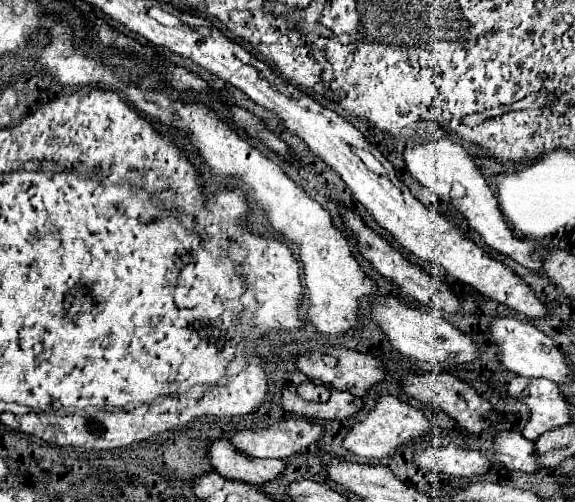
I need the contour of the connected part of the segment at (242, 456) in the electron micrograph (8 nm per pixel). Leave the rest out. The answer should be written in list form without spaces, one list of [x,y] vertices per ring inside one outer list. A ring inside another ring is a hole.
[[[225,439],[213,441],[207,449],[207,455],[219,475],[227,479],[239,479],[245,483],[253,483],[253,485],[273,481],[281,477],[285,471],[283,459],[253,459],[251,455],[239,451],[233,443]]]

